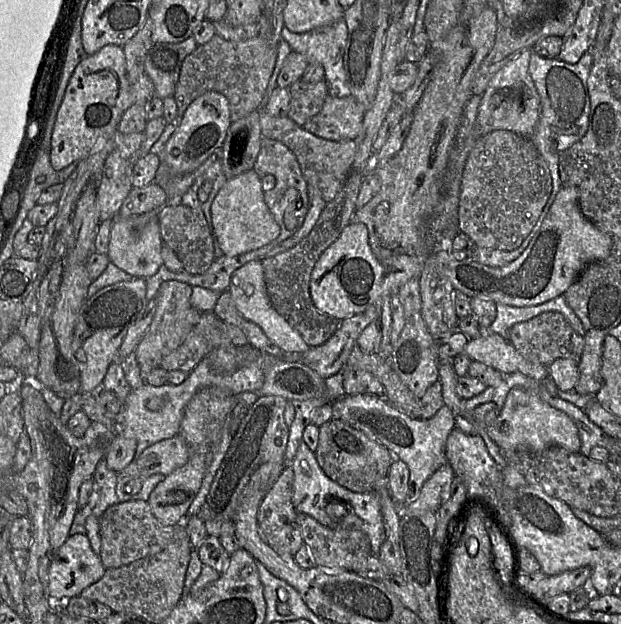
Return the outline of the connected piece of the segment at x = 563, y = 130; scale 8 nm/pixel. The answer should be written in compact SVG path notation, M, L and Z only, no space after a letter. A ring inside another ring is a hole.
M533 49L530 50L528 72L539 94L541 111L536 128L529 138L547 163L552 181L552 190L548 201L546 202L546 207L532 232L524 239L518 248L512 251L501 251L477 247L474 244L474 260L480 264L490 267L501 267L514 261L524 251L532 236L541 226L550 206L562 186L559 176L559 155L580 141L588 129L590 98L587 80L592 63L593 55L590 50L584 53L580 60L574 64L563 62L558 58L544 58L536 54Z

